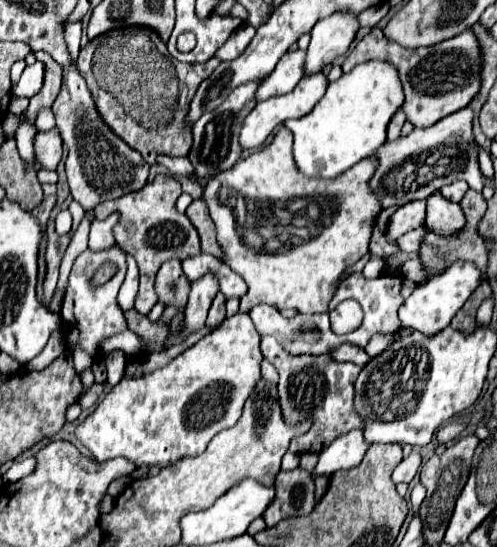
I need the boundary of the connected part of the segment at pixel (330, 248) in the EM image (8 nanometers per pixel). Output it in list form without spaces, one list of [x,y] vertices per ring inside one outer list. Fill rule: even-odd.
[[[281,128],[275,134],[275,140],[265,150],[255,152],[255,154],[251,154],[245,160],[239,160],[231,170],[225,170],[225,172],[217,174],[205,186],[203,200],[207,202],[211,218],[213,218],[215,228],[217,228],[217,242],[219,242],[219,248],[223,250],[221,262],[225,266],[229,266],[233,272],[239,272],[243,276],[243,280],[247,282],[247,286],[249,286],[249,292],[241,298],[241,312],[249,312],[255,304],[271,304],[271,306],[275,306],[279,310],[281,308],[295,308],[299,314],[321,314],[321,312],[327,312],[327,304],[333,298],[333,294],[337,290],[337,282],[339,282],[341,274],[345,272],[345,268],[351,266],[351,264],[355,264],[359,258],[363,258],[369,252],[369,240],[371,240],[371,232],[373,232],[373,222],[375,222],[375,218],[383,210],[379,198],[375,198],[375,194],[371,194],[371,188],[369,188],[369,180],[371,180],[371,174],[375,174],[375,166],[377,166],[377,158],[373,156],[371,160],[367,158],[367,160],[355,164],[351,170],[343,172],[341,176],[325,178],[325,180],[323,178],[307,178],[295,166],[295,160],[293,160],[293,134],[291,134],[291,130],[289,128]],[[303,198],[311,198],[311,202],[305,208],[303,208]]]

